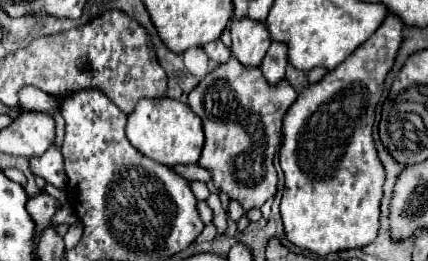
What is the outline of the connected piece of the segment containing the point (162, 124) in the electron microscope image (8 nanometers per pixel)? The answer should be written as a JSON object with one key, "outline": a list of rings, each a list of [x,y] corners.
{"outline":[[[169,97],[141,99],[135,111],[127,117],[127,139],[145,157],[163,163],[167,167],[197,163],[203,149],[203,125],[201,119],[191,111],[189,105],[177,103]]]}

